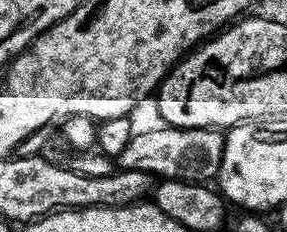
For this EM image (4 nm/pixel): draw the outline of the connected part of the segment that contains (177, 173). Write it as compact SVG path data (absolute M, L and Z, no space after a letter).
M165 127L158 132L133 135L118 156L117 164L120 169L145 171L159 178L207 182L218 175L223 140L224 135L217 130Z

